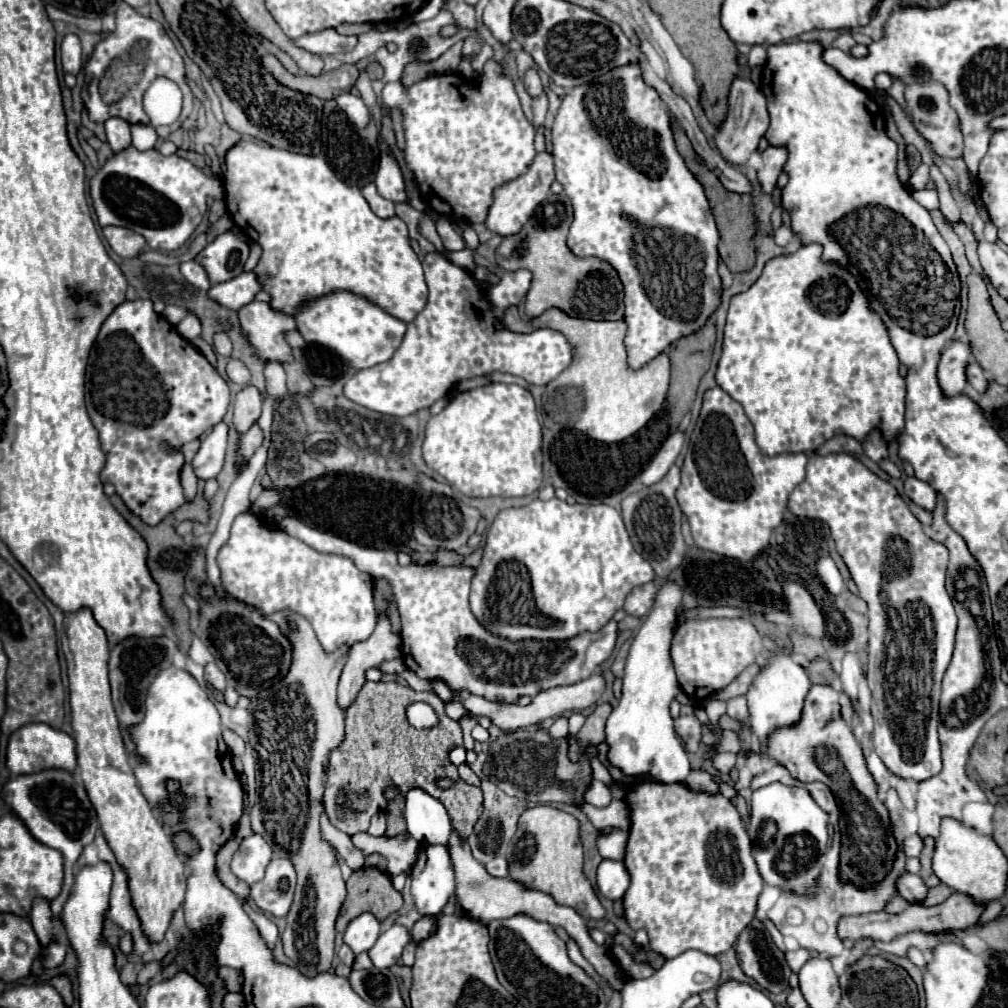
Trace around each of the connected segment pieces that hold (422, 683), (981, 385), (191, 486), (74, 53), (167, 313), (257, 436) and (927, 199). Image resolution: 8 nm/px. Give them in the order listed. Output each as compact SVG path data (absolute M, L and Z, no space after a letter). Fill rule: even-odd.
M405 669L403 673L397 673L397 677L405 679L405 681L409 683L409 687L413 687L415 691L429 691L429 689L431 689L431 681L417 677L411 669Z
M969 363L969 367L967 367L967 381L969 381L969 385L977 393L985 393L987 391L989 377L987 377L987 373L977 363Z
M185 465L181 469L181 483L183 483L183 489L185 489L187 501L193 501L193 497L197 495L197 477L195 477L195 473L189 465Z
M67 35L61 45L61 61L65 73L77 75L81 71L81 43L77 35Z
M165 305L165 309L163 309L163 317L165 317L171 325L177 325L177 323L183 319L185 313L187 313L187 311L181 309L181 307L177 307L177 305Z
M253 425L253 427L241 437L241 455L243 455L245 459L249 459L249 457L255 453L255 449L261 445L261 441L263 441L261 429L259 429L259 425Z
M923 189L923 191L911 191L917 203L921 203L927 211L937 209L937 191L935 189Z

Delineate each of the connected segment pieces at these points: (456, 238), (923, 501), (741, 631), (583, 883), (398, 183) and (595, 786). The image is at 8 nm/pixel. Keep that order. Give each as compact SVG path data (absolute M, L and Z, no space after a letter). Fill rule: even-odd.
M443 215L437 217L437 233L439 233L439 237L443 239L443 245L445 245L449 251L459 251L459 249L463 247L461 235L453 229L451 219L447 219L447 217L443 217Z
M907 477L905 479L905 495L917 503L919 507L927 509L927 511L933 511L935 509L935 499L937 499L937 493L931 485L927 485L925 481L919 481L917 477Z
M701 617L691 619L691 621L683 621L673 637L673 645L671 645L671 657L673 657L673 665L675 665L675 673L677 673L677 681L681 685L681 689L693 699L699 701L701 697L707 697L711 693L715 693L717 689L729 685L747 665L755 663L759 659L759 655L765 651L763 639L757 633L755 625L743 617L737 619L707 619L703 621Z
M551 805L527 809L521 819L517 833L507 847L509 879L521 883L527 889L549 893L559 905L573 907L581 917L603 919L605 909L599 903L593 885L583 875L583 847L579 841L579 821Z
M381 151L381 161L379 161L375 185L377 185L379 195L393 201L393 203L403 203L407 197L403 173L401 173L397 161L387 155L387 151Z
M593 779L591 789L587 791L585 799L587 799L587 803L591 803L593 807L607 807L607 805L611 803L611 799L613 799L613 793L611 793L609 785L605 785L605 783L599 781L599 779Z

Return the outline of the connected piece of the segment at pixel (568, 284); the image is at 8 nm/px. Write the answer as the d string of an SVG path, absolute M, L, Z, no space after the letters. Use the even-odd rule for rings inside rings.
M565 193L549 195L531 215L521 233L505 237L497 247L497 265L507 271L529 269L533 273L531 289L525 297L527 317L537 317L543 311L557 307L569 317L593 321L619 321L623 319L623 285L617 271L597 257L575 257L565 245L567 229L573 221L571 201Z

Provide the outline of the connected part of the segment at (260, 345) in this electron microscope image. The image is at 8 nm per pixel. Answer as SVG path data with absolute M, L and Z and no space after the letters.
M253 301L239 309L239 319L251 345L265 361L291 361L291 347L285 341L285 331L295 329L291 315L273 309L269 303Z

